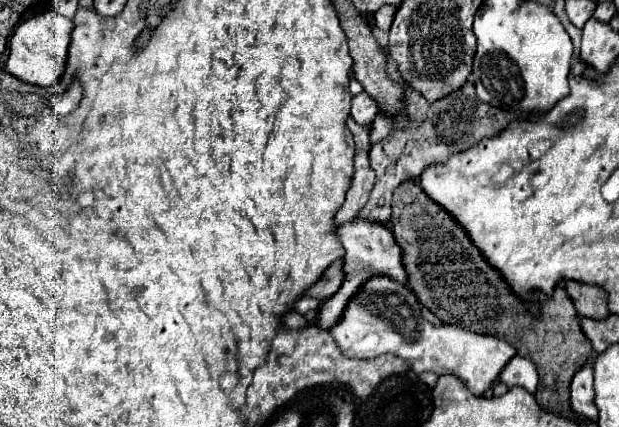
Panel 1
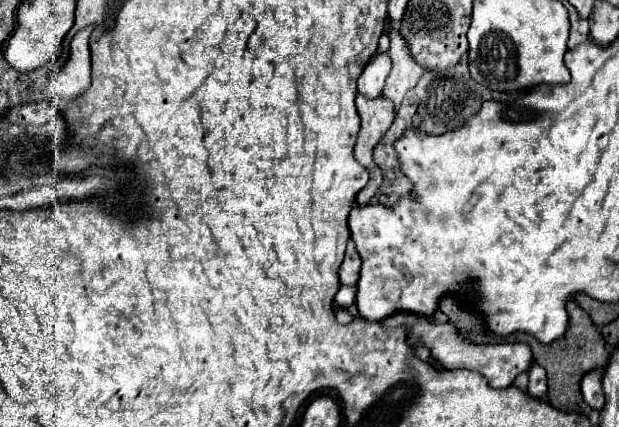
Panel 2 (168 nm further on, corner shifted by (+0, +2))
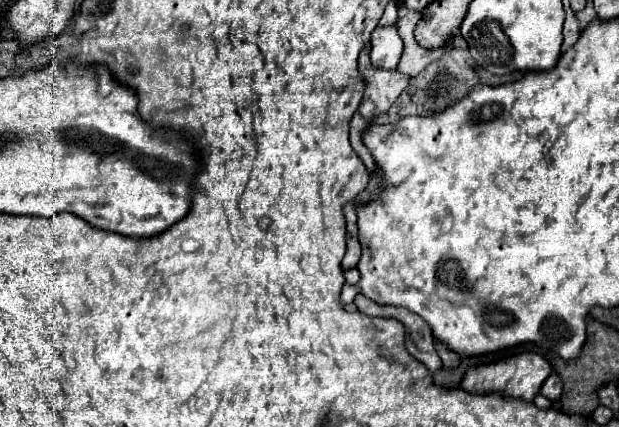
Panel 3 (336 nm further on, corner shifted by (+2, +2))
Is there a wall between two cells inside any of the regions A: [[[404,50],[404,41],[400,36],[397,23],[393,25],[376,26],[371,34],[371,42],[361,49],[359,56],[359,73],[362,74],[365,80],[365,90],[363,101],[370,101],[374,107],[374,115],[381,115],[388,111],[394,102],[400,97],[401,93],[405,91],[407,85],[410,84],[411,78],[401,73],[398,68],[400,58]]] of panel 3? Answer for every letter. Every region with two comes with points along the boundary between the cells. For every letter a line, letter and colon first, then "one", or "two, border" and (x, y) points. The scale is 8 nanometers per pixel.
A: two, border (371, 42), (371, 61), (383, 69), (396, 68)

